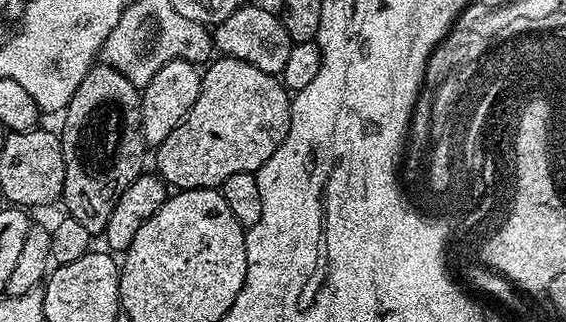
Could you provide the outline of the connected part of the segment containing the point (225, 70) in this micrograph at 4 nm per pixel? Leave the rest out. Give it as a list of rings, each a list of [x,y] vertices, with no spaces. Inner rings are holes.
[[[219,57],[206,64],[201,75],[201,89],[193,109],[169,133],[169,137],[158,144],[153,151],[155,167],[160,179],[172,188],[181,191],[192,191],[198,187],[222,188],[223,183],[233,173],[254,173],[277,153],[277,149],[285,141],[291,124],[292,96],[276,76],[265,73],[253,65],[240,59]]]

